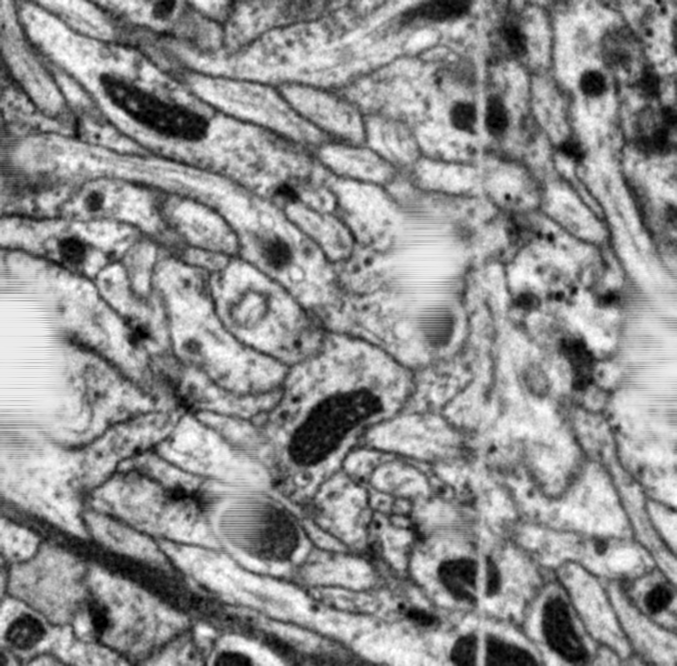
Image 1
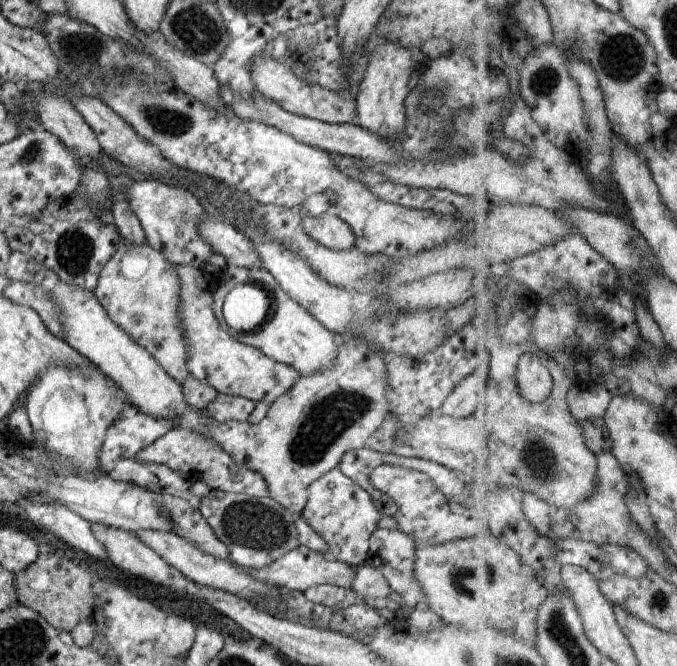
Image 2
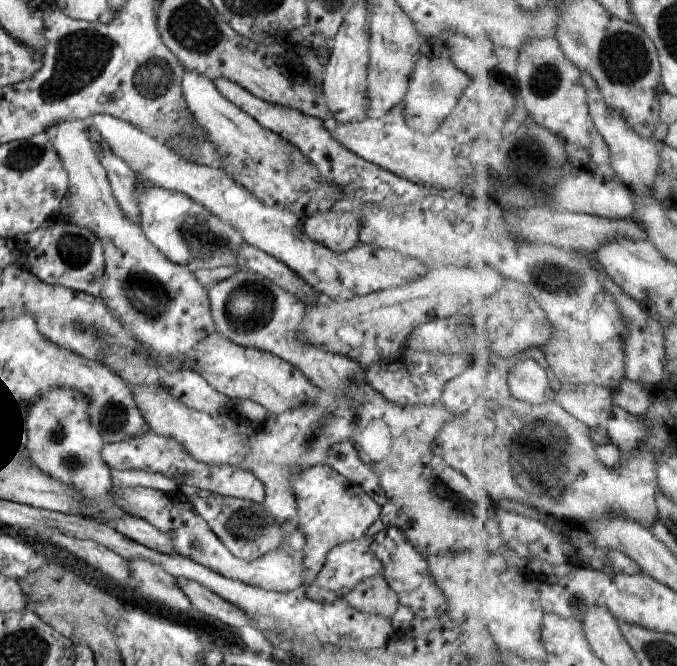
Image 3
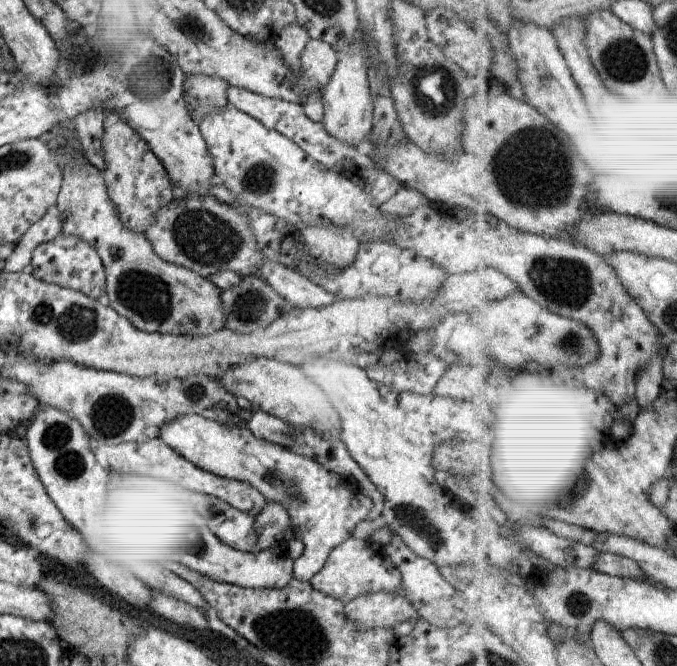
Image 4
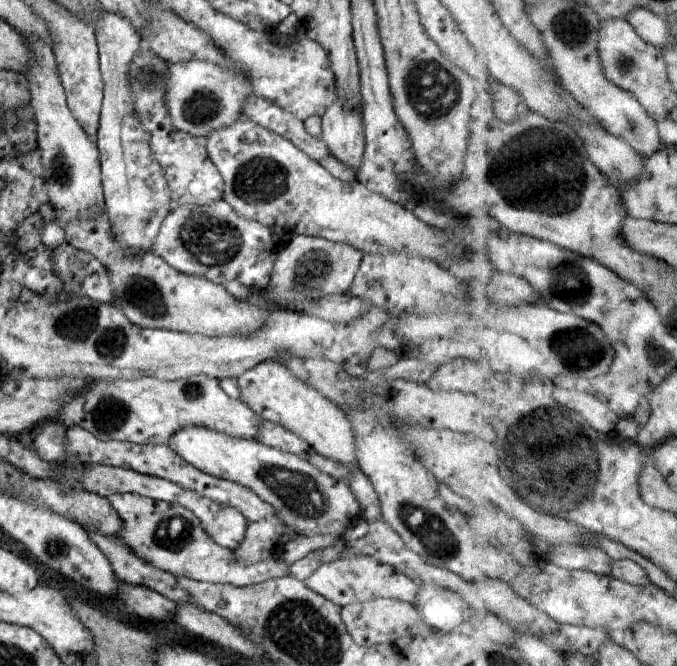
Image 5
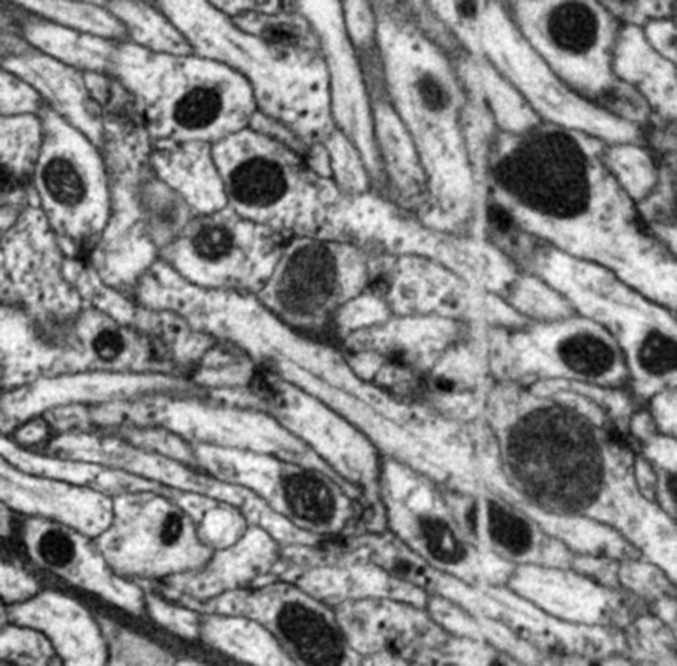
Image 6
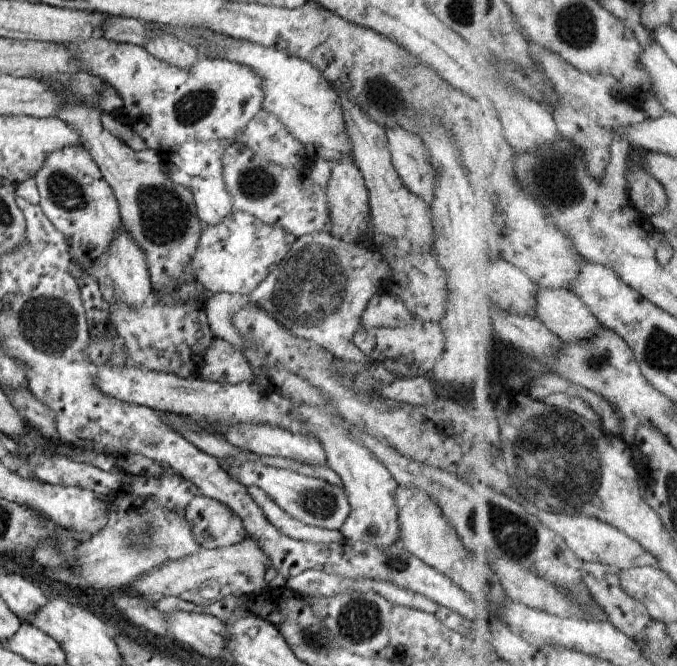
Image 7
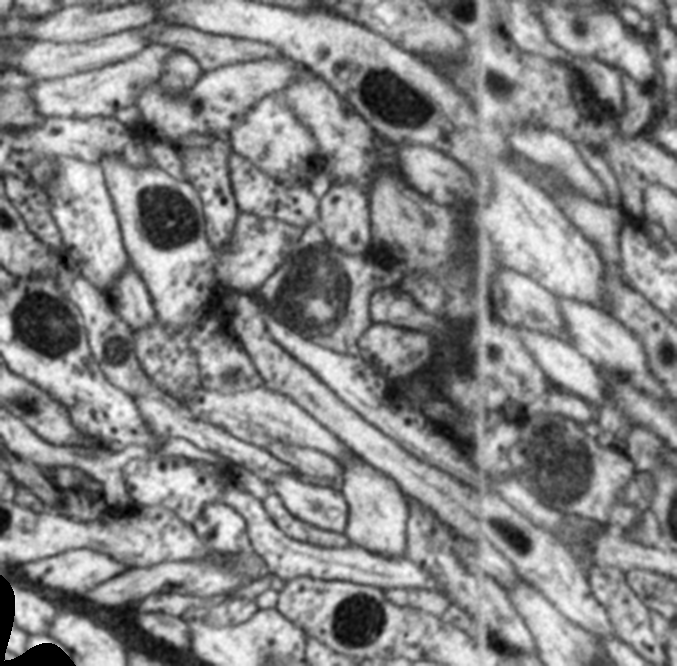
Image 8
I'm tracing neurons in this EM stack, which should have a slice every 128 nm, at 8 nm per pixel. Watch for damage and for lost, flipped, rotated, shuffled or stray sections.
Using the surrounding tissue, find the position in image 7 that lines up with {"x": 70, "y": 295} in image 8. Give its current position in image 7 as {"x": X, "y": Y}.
{"x": 70, "y": 295}

